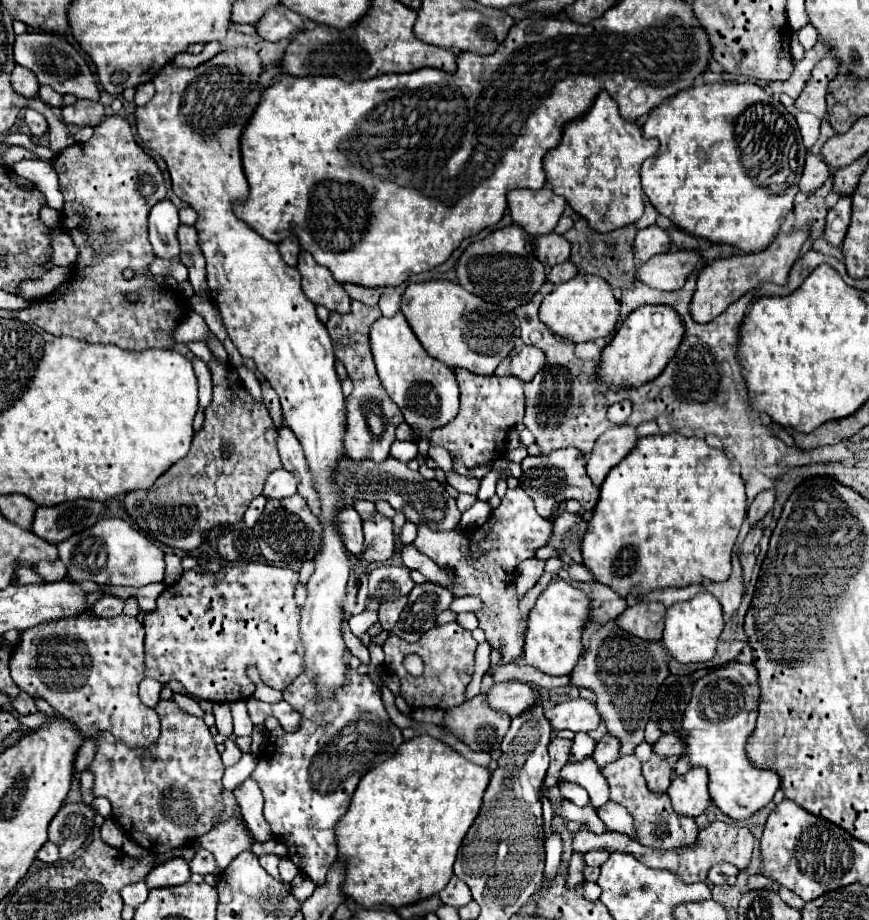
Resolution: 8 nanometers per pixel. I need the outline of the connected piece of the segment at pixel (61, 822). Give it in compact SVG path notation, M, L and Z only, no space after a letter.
M70 803L60 807L50 823L48 839L60 847L62 859L74 855L84 845L94 829L94 815L96 813L86 803Z

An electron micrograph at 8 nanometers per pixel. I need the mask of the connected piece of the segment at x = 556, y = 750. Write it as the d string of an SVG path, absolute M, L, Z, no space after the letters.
M554 737L550 741L550 745L548 745L550 767L548 767L548 773L546 773L546 779L544 779L546 787L554 787L558 783L558 777L560 777L558 773L568 763L568 759L570 759L570 749L572 749L572 739Z

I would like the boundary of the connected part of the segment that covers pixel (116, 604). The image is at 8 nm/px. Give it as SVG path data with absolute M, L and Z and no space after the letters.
M104 595L104 597L100 597L100 599L94 603L92 613L94 613L96 617L110 619L110 617L120 615L122 609L124 609L124 601L122 601L120 597L116 597L116 595Z

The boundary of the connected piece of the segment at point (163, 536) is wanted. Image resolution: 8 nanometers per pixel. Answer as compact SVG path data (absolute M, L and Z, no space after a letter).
M214 359L208 367L214 381L214 397L206 409L204 427L192 439L190 453L172 465L160 479L156 479L150 489L132 491L124 499L126 513L150 539L180 551L194 551L200 547L208 531L216 525L232 525L242 521L250 501L262 493L268 475L276 469L282 469L280 455L276 453L276 429L268 409L250 397L232 365L222 365L218 359Z

